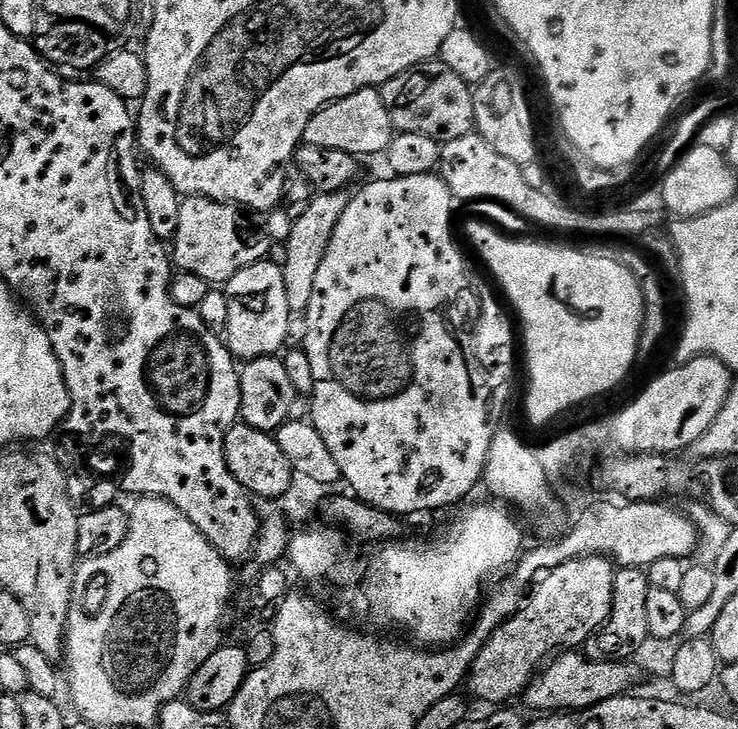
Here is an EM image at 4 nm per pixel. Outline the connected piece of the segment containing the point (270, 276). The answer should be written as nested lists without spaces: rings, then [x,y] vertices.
[[[265,258],[257,264],[251,264],[242,270],[238,270],[238,274],[234,274],[234,278],[230,278],[226,285],[228,293],[226,343],[228,351],[240,362],[257,360],[263,356],[276,356],[285,347],[283,344],[288,340],[288,327],[291,326],[292,320],[294,320],[294,314],[290,310],[290,302],[286,302],[284,269],[279,263],[271,264],[270,261],[271,259]]]

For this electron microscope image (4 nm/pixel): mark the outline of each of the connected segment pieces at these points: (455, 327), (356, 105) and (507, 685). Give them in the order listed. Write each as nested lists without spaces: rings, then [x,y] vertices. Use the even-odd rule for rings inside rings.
[[[427,172],[426,174],[418,174],[417,176],[392,176],[388,180],[376,180],[373,184],[368,184],[361,190],[357,196],[353,195],[349,199],[346,210],[342,214],[342,218],[338,218],[338,226],[334,226],[334,234],[330,238],[330,246],[326,250],[326,258],[322,258],[322,266],[318,266],[318,275],[314,277],[314,294],[310,298],[310,306],[306,313],[308,319],[308,329],[304,332],[304,344],[302,350],[310,358],[310,370],[314,370],[314,386],[310,393],[312,399],[312,416],[310,422],[318,430],[318,434],[322,434],[322,438],[326,438],[326,446],[330,446],[330,454],[334,454],[334,462],[338,462],[340,467],[340,475],[343,483],[349,484],[351,491],[357,500],[368,504],[372,508],[377,508],[383,512],[389,512],[390,515],[397,518],[403,516],[412,516],[415,512],[436,512],[439,508],[448,508],[451,504],[456,504],[459,500],[464,500],[479,485],[484,478],[484,471],[488,465],[490,458],[490,448],[494,442],[498,429],[501,427],[500,415],[504,412],[504,407],[508,404],[508,391],[512,388],[512,375],[516,372],[516,356],[518,360],[518,344],[515,339],[506,344],[498,344],[492,348],[486,348],[486,352],[480,352],[480,344],[478,344],[478,336],[480,336],[480,326],[484,322],[484,310],[486,310],[486,298],[490,298],[490,293],[494,291],[493,285],[483,280],[474,269],[468,265],[466,257],[460,253],[460,248],[456,245],[456,240],[452,237],[452,204],[454,205],[454,197],[450,189],[446,186],[443,176]]]
[[[379,87],[363,88],[341,100],[327,104],[306,126],[304,144],[322,146],[326,150],[342,150],[357,158],[387,153],[394,129],[392,119],[386,110],[384,93]]]
[[[583,556],[563,563],[550,577],[533,589],[528,603],[516,612],[503,626],[494,632],[476,655],[469,672],[468,687],[482,700],[507,703],[527,689],[528,684],[541,666],[561,650],[576,650],[588,643],[610,618],[614,602],[614,578],[616,568],[607,556]]]

